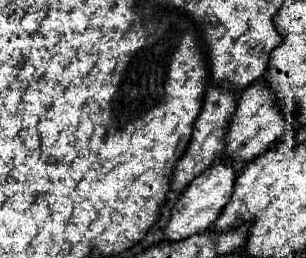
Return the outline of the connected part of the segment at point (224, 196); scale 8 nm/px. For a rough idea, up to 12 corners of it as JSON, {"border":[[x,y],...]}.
{"border":[[215,163],[175,203],[169,241],[209,229],[229,203],[237,171]]}

